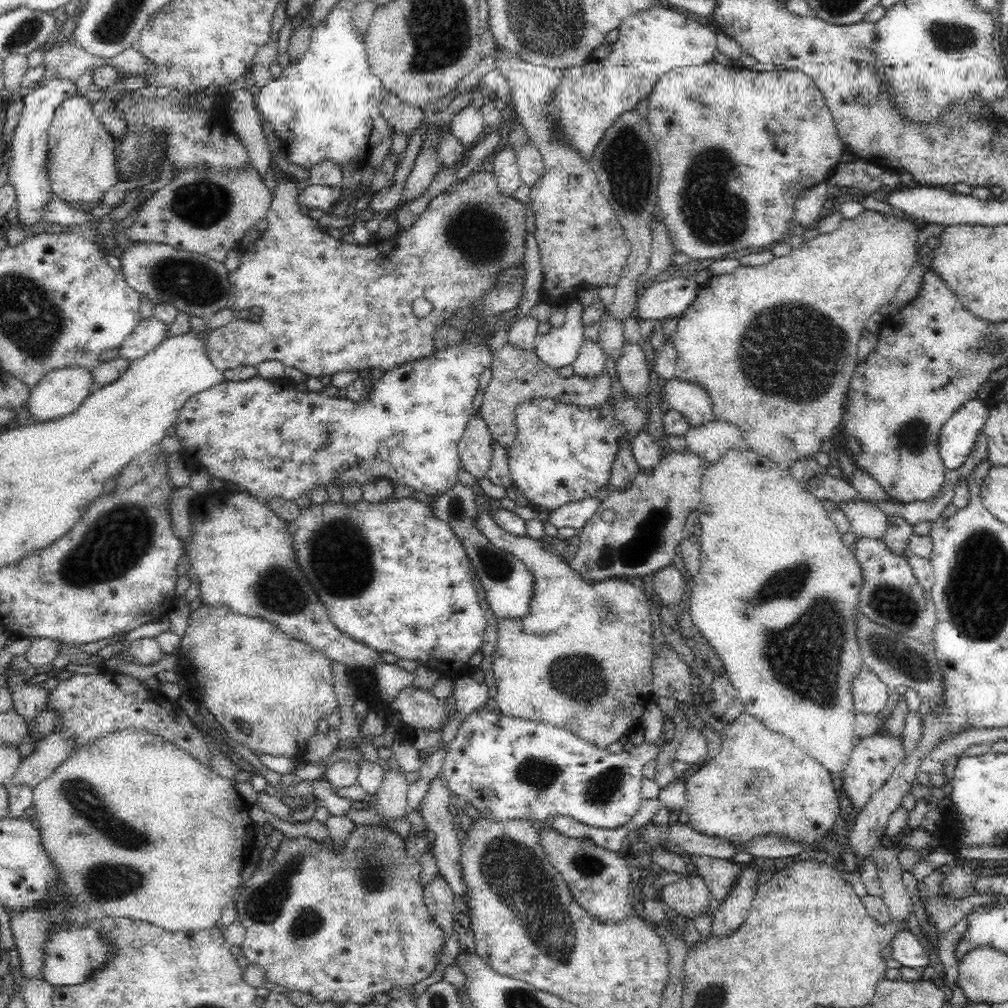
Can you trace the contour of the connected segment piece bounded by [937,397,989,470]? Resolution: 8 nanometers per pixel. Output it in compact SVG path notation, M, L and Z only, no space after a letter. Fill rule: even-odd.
M979 397L964 404L960 410L951 414L951 418L942 428L939 437L938 452L943 459L946 470L958 470L971 455L972 449L976 444L976 439L983 432L983 427L989 418L989 410L986 405L985 397Z

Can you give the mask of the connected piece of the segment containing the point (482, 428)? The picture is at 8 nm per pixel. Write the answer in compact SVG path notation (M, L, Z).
M471 415L464 437L458 444L461 468L474 476L479 488L493 462L492 440L482 417Z

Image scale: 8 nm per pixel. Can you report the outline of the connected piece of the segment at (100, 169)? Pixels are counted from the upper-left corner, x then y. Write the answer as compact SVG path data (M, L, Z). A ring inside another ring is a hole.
M85 95L70 96L56 106L49 128L49 147L46 168L50 188L56 198L72 208L84 208L84 204L98 206L104 194L119 181L115 171L113 136L92 112Z

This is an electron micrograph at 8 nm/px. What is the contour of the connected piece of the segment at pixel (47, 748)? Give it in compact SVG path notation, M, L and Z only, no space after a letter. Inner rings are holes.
M53 731L46 738L42 738L42 742L36 744L34 752L20 762L12 778L2 784L3 787L7 791L12 786L36 788L40 782L52 776L56 768L62 766L70 750L69 742L65 742L59 732Z

